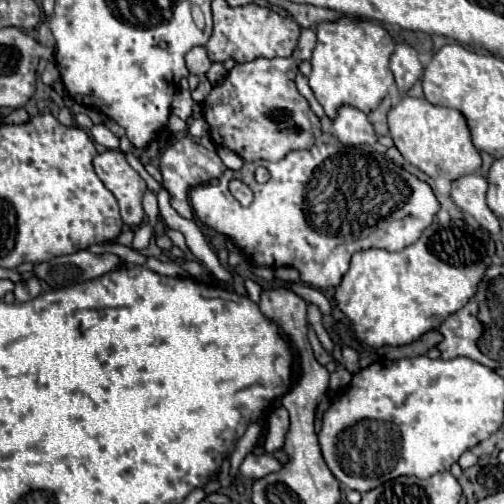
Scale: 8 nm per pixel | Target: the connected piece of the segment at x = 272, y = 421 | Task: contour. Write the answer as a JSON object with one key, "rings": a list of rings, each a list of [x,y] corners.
{"rings":[[[275,407],[267,417],[267,439],[265,439],[267,453],[273,453],[283,447],[287,431],[289,431],[289,413],[283,407]]]}

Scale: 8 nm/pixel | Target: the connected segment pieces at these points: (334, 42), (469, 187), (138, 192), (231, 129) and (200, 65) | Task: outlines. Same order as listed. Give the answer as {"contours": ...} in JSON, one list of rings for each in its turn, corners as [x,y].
{"contours":[[[[343,17],[335,23],[321,23],[317,27],[317,47],[313,49],[313,57],[311,57],[313,71],[309,75],[309,85],[329,119],[335,119],[339,107],[345,105],[355,107],[365,115],[369,115],[383,101],[383,97],[389,93],[389,87],[393,85],[393,73],[389,69],[389,59],[393,51],[395,51],[395,41],[385,31],[385,27],[367,19],[357,21],[351,17]]],[[[465,175],[457,181],[453,181],[451,199],[453,203],[467,215],[471,215],[485,231],[491,235],[497,235],[501,231],[499,219],[493,215],[493,211],[485,203],[487,193],[487,179],[481,175]]],[[[107,149],[93,159],[93,167],[103,185],[115,195],[121,209],[121,219],[129,227],[141,225],[145,217],[141,199],[147,191],[147,183],[127,163],[125,155],[119,149]]],[[[301,29],[297,48],[291,57],[255,59],[251,63],[235,65],[227,73],[223,83],[213,87],[213,91],[205,99],[203,115],[209,123],[211,139],[215,145],[223,147],[223,141],[225,141],[225,147],[231,149],[233,153],[237,153],[243,161],[261,161],[261,159],[263,161],[281,161],[287,153],[291,153],[295,149],[309,149],[311,145],[315,145],[315,141],[321,137],[321,121],[317,119],[317,115],[311,111],[305,97],[295,87],[295,73],[299,71],[299,63],[301,63],[301,37],[315,39],[315,31]]],[[[193,47],[185,59],[187,59],[187,69],[189,69],[189,73],[199,75],[199,77],[203,77],[203,75],[207,73],[207,69],[211,67],[211,61],[209,61],[209,57],[205,55],[205,49],[203,49],[203,47]]]]}

